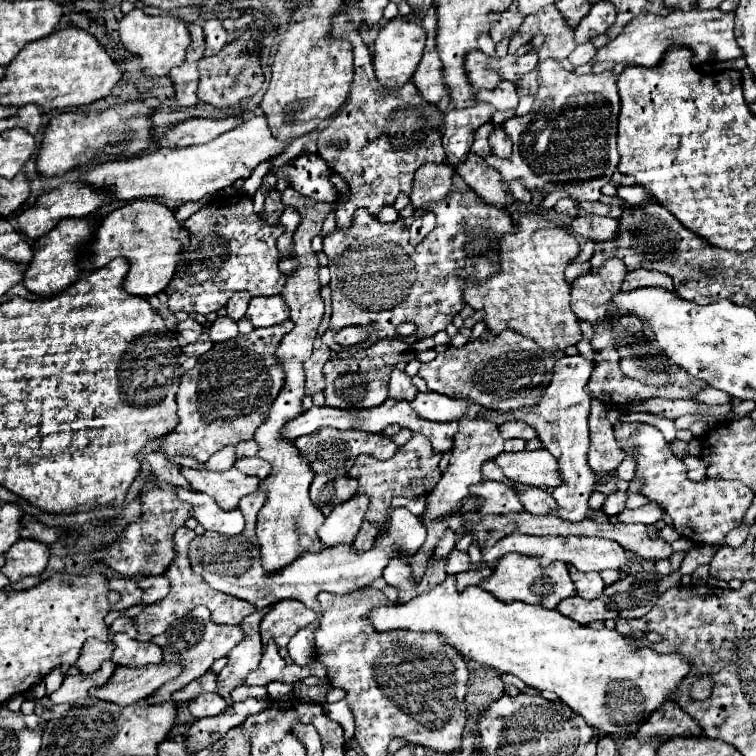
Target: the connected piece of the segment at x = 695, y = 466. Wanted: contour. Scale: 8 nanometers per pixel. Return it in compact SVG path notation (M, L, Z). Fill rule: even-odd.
M686 455L682 459L686 463L686 469L688 469L688 477L692 481L700 481L700 479L706 479L704 477L704 463L700 457L692 457L692 455Z

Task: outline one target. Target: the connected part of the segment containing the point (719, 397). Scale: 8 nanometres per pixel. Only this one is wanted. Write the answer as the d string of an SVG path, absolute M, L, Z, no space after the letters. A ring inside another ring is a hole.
M706 387L706 389L702 389L694 399L700 401L700 403L708 403L708 405L722 405L722 403L728 403L732 397L730 397L730 395L724 395L724 391Z

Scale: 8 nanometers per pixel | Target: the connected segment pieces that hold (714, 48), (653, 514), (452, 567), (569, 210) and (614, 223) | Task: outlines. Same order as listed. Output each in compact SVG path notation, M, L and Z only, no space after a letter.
M672 11L668 15L642 15L640 19L634 19L628 23L626 31L620 33L616 39L608 41L604 47L596 51L596 55L590 59L590 65L598 61L612 61L612 63L624 63L624 65L642 65L642 67L654 67L660 63L664 51L672 45L684 45L690 47L696 55L702 53L702 65L704 63L726 63L736 61L744 53L734 37L734 11Z
M650 501L644 507L638 507L638 509L624 509L618 517L620 517L622 523L644 523L644 525L648 525L648 523L662 521L664 509L658 503Z
M452 549L450 555L448 555L448 563L446 563L446 573L452 573L452 575L458 575L458 573L464 573L470 569L470 559L468 559L468 553L462 553L458 549Z
M560 199L556 205L554 205L554 209L558 211L558 213L564 213L564 215L568 215L568 217L576 217L578 215L578 209L576 209L576 203L574 203L574 199Z
M598 215L576 217L572 221L572 229L582 239L590 239L594 243L598 243L598 241L612 241L618 235L618 227L620 227L620 221L618 219L598 217Z

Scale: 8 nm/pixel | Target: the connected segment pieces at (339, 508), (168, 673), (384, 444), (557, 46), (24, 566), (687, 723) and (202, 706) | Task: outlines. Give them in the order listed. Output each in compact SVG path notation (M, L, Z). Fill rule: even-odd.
M354 495L346 503L336 505L332 513L326 517L324 525L318 529L318 537L322 545L330 547L336 543L352 543L358 535L368 503L370 503L368 497Z
M158 663L142 667L120 665L116 669L116 675L112 675L112 683L108 683L108 687L96 687L96 691L92 691L92 697L116 705L132 705L152 695L164 683L178 677L180 671L182 665L178 663Z
M324 427L320 431L314 431L310 435L302 435L296 439L296 447L300 453L310 461L312 469L316 473L328 473L328 475L348 475L354 459L358 455L372 455L376 459L390 459L396 451L398 445L392 443L390 437L384 433L366 433L366 431L336 431L332 427Z
M548 5L544 11L536 15L528 15L516 33L518 35L522 33L544 35L544 43L538 47L538 61L556 59L554 51L562 51L562 59L566 59L576 49L574 27L570 27L564 21L562 13L554 5Z
M18 539L4 557L6 565L2 567L2 573L10 581L20 581L26 575L40 575L44 571L50 549L34 539Z
M666 701L662 703L638 729L638 739L650 739L660 737L662 741L674 737L674 735L702 735L702 729L694 717L690 717L678 703Z
M202 693L188 703L188 709L196 719L210 717L210 715L220 715L228 707L230 707L228 701L224 697L220 697L218 693Z

